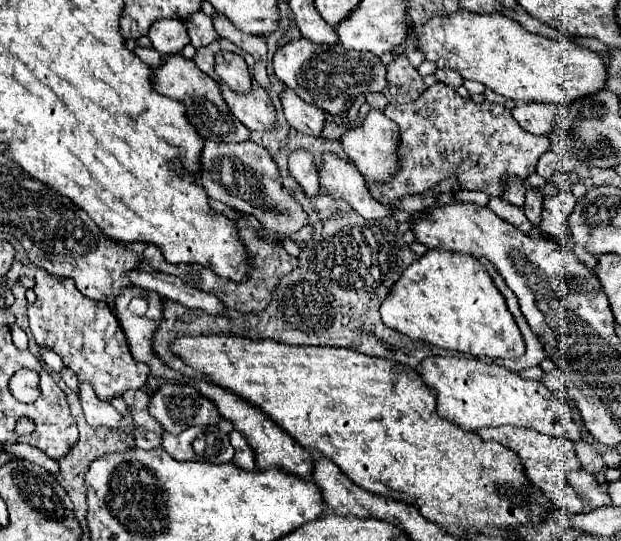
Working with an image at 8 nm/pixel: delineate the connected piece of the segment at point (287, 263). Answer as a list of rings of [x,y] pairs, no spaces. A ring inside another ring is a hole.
[[[244,216],[244,220],[238,220],[236,222],[238,230],[242,232],[242,242],[244,246],[250,250],[252,254],[252,270],[250,270],[250,280],[244,282],[244,284],[236,284],[236,282],[230,282],[226,278],[220,278],[216,276],[212,270],[208,268],[202,268],[198,264],[166,264],[166,260],[162,258],[162,253],[153,244],[147,244],[144,250],[144,261],[148,263],[155,271],[166,272],[166,274],[174,274],[178,278],[182,278],[186,284],[194,286],[194,288],[200,288],[200,290],[206,290],[206,292],[212,292],[216,294],[218,298],[222,298],[222,302],[226,302],[228,308],[234,308],[238,312],[262,312],[268,304],[270,304],[270,298],[272,298],[272,292],[276,290],[278,282],[282,276],[286,276],[288,272],[292,272],[296,266],[298,266],[298,258],[292,258],[284,246],[276,246],[272,240],[278,240],[274,234],[266,232],[260,222],[252,216]],[[256,232],[262,232],[268,240],[260,240],[256,236]]]

